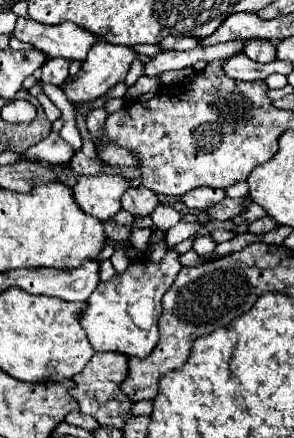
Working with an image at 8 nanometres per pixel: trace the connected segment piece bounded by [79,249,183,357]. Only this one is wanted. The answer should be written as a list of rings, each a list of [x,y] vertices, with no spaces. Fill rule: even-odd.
[[[167,249],[165,257],[161,261],[157,261],[157,263],[149,261],[149,259],[133,261],[125,273],[117,273],[111,281],[99,283],[97,289],[89,295],[87,305],[85,305],[85,309],[81,309],[81,315],[79,315],[81,327],[85,329],[93,349],[95,351],[117,351],[117,353],[123,353],[129,357],[147,357],[159,341],[157,319],[161,315],[161,297],[171,287],[173,279],[181,271],[181,267],[183,265],[179,261],[179,253],[175,249]],[[141,297],[149,297],[155,303],[151,329],[137,327],[127,313],[129,307],[133,303],[137,303]]]

